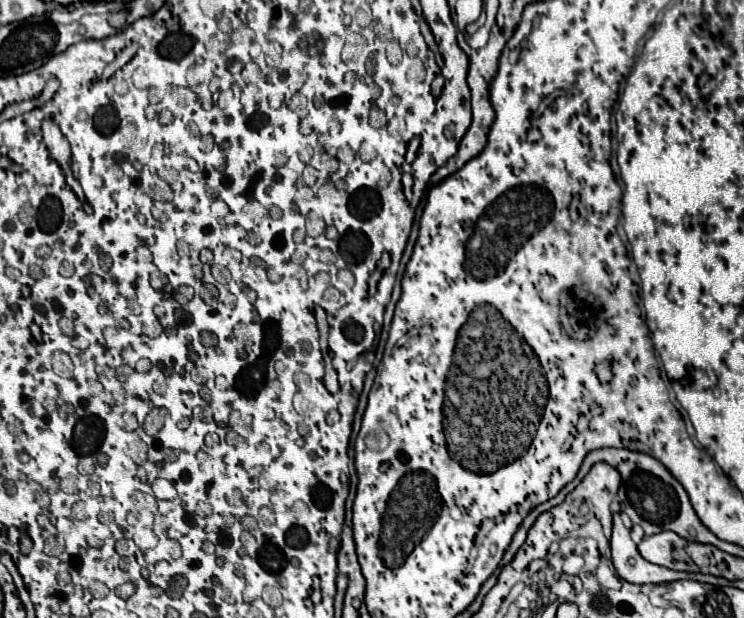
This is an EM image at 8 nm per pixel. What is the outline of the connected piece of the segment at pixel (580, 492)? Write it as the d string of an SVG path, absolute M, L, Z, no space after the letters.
M595 464L591 468L591 472L585 476L585 480L569 494L567 502L573 502L573 500L589 500L593 506L591 512L593 516L597 516L601 520L602 528L605 528L605 536L610 539L612 532L612 515L607 516L607 510L605 510L605 504L609 504L609 510L611 500L613 496L617 494L621 486L621 474L617 474L617 470L613 470L613 466L609 464Z

